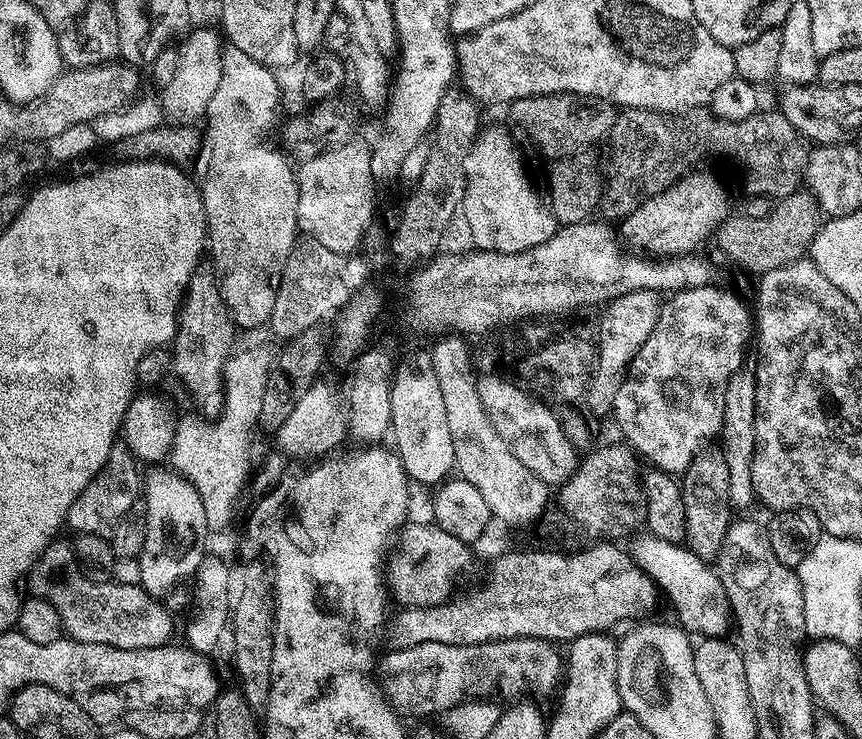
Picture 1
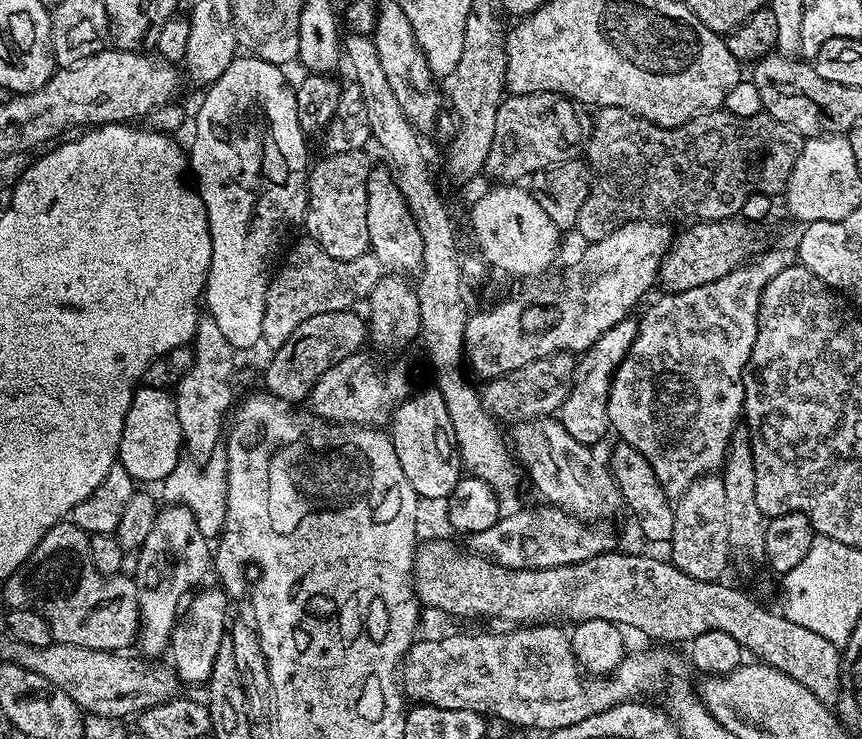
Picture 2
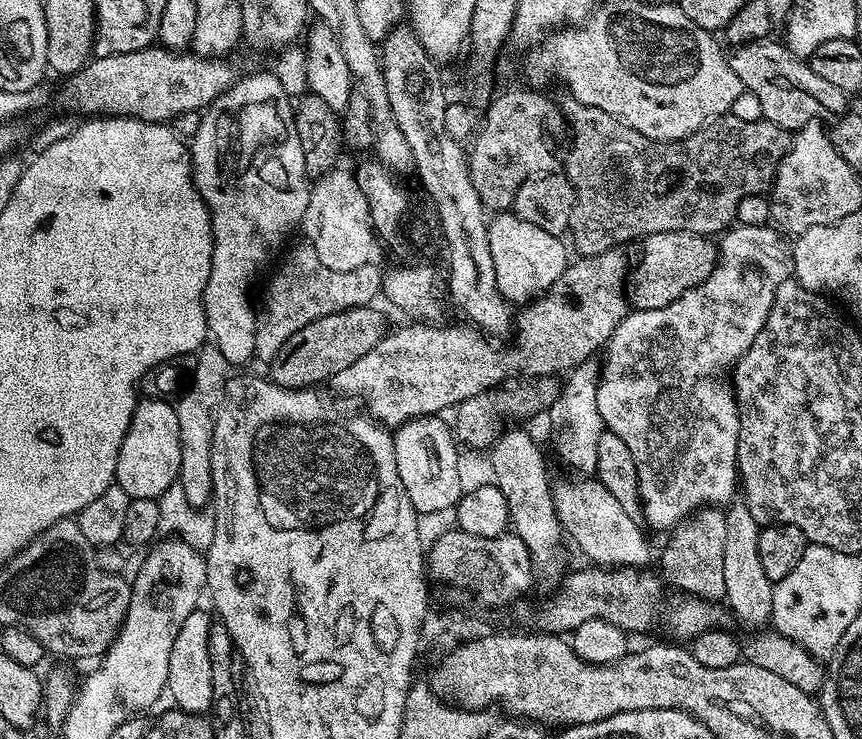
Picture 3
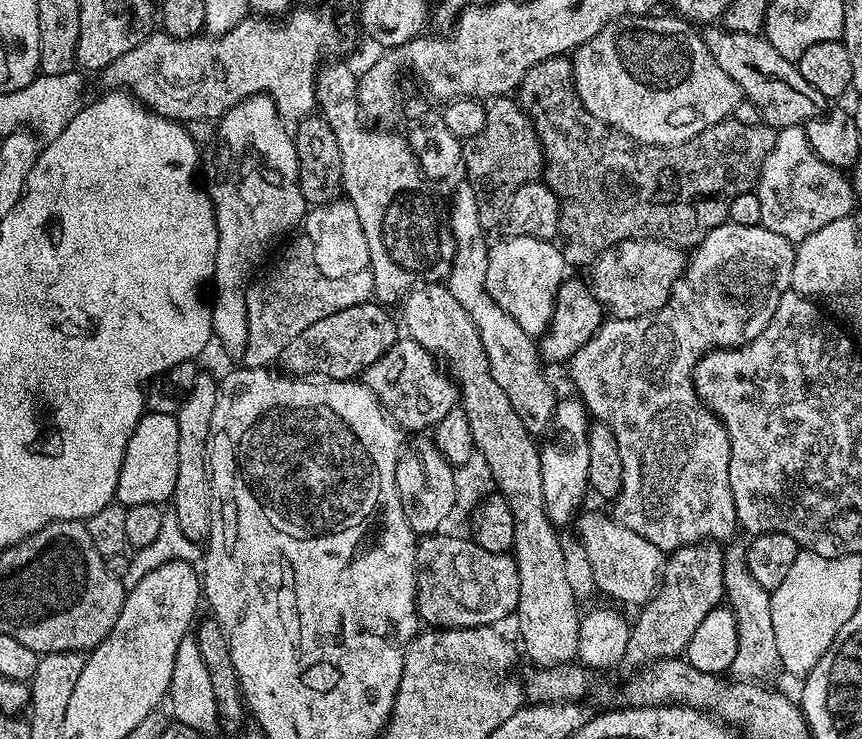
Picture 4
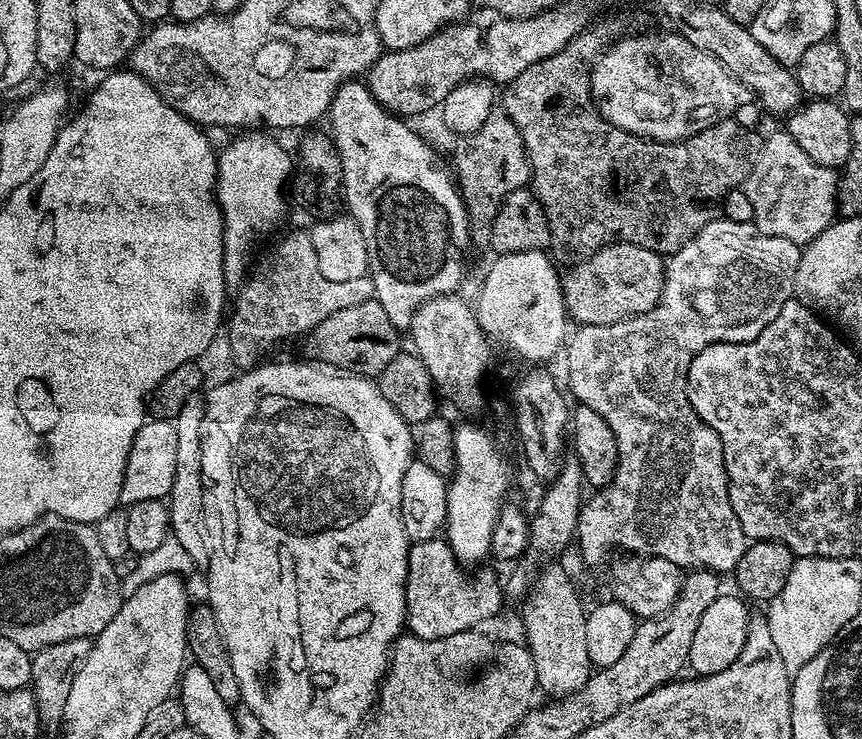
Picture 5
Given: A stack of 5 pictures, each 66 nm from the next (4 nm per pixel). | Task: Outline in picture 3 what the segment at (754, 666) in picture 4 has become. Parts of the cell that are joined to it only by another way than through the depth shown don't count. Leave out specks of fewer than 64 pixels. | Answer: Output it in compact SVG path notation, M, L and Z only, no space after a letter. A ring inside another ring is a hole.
M733 499L724 512L726 522L726 550L722 557L722 574L726 578L724 600L727 607L752 630L760 630L772 619L772 590L774 581L766 578L762 558L758 558L758 538L762 525L750 514L743 499Z

